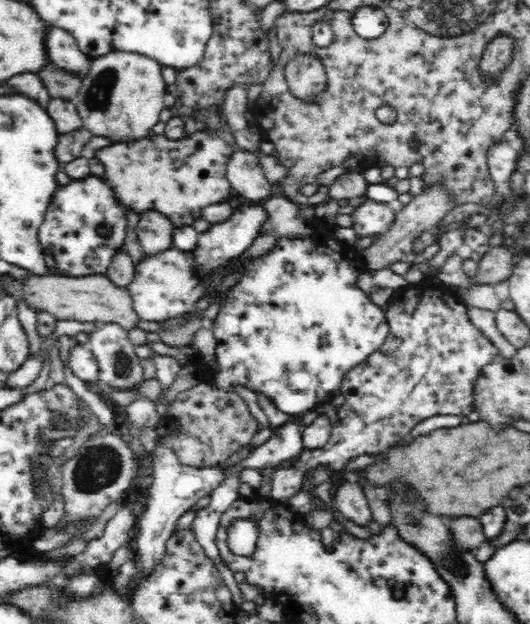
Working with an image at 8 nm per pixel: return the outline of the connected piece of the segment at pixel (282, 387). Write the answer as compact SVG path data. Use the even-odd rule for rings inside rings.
M281 238L267 252L263 254L259 260L247 260L241 265L243 271L240 272L238 282L227 292L225 300L221 302L221 308L217 318L215 318L211 329L217 340L215 347L215 358L217 358L217 372L212 372L207 366L203 366L201 370L202 381L209 381L223 387L223 389L235 388L237 384L244 384L253 392L261 392L265 394L275 406L288 415L296 416L304 414L306 411L314 410L321 403L325 403L327 398L332 396L335 390L338 390L340 384L344 381L345 374L351 373L361 362L365 362L366 358L377 350L385 338L389 336L389 325L385 321L385 312L383 309L375 306L369 300L367 294L357 286L357 277L365 271L365 264L362 260L359 250L346 243L333 242L329 239L329 246L325 246L323 242L312 242L311 238Z

